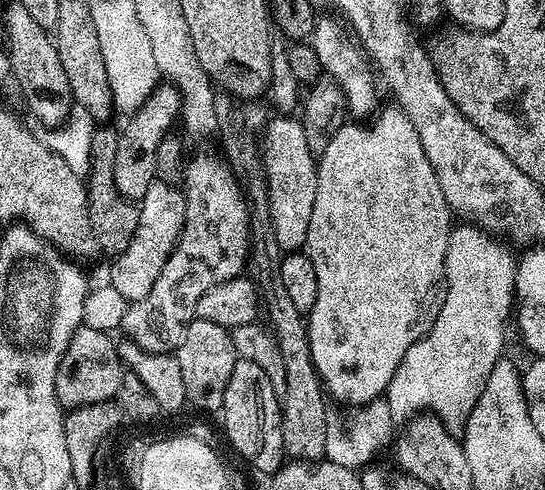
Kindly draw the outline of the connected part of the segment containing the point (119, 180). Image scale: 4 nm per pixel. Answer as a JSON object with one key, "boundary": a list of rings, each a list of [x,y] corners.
{"boundary":[[[158,84],[149,94],[149,98],[128,115],[129,123],[119,130],[118,147],[115,150],[114,184],[119,193],[130,200],[140,200],[147,188],[156,179],[155,148],[159,140],[174,129],[181,113],[181,94],[172,84]]]}

